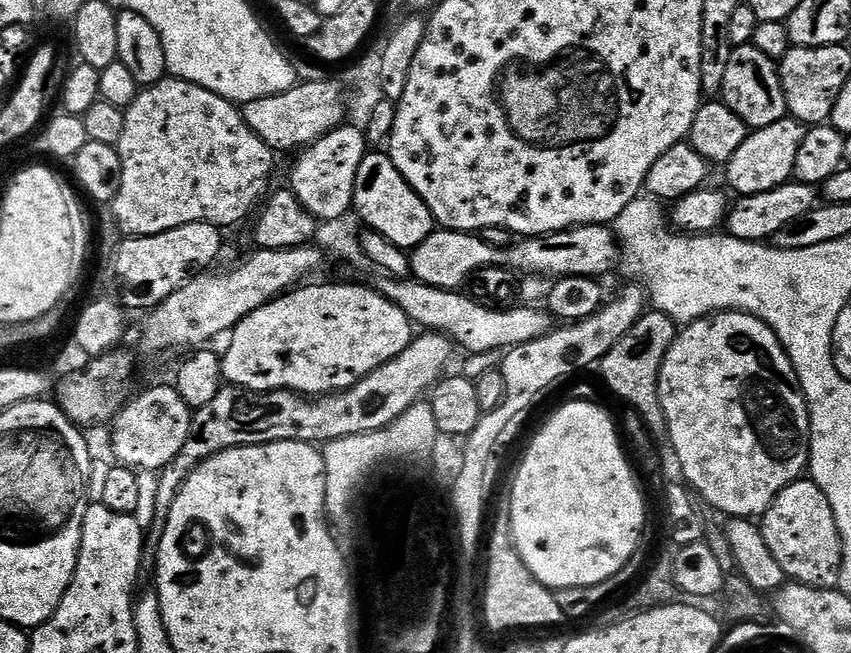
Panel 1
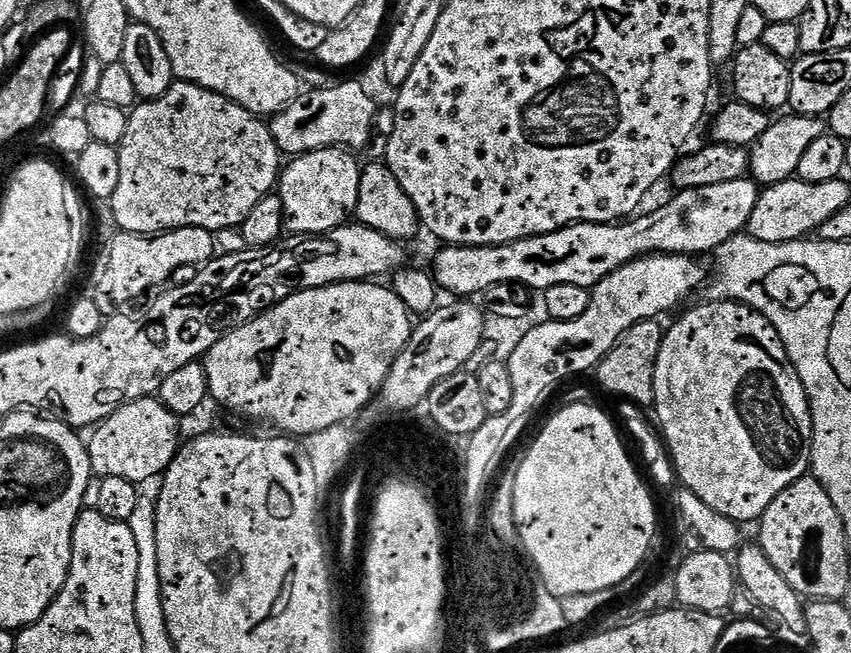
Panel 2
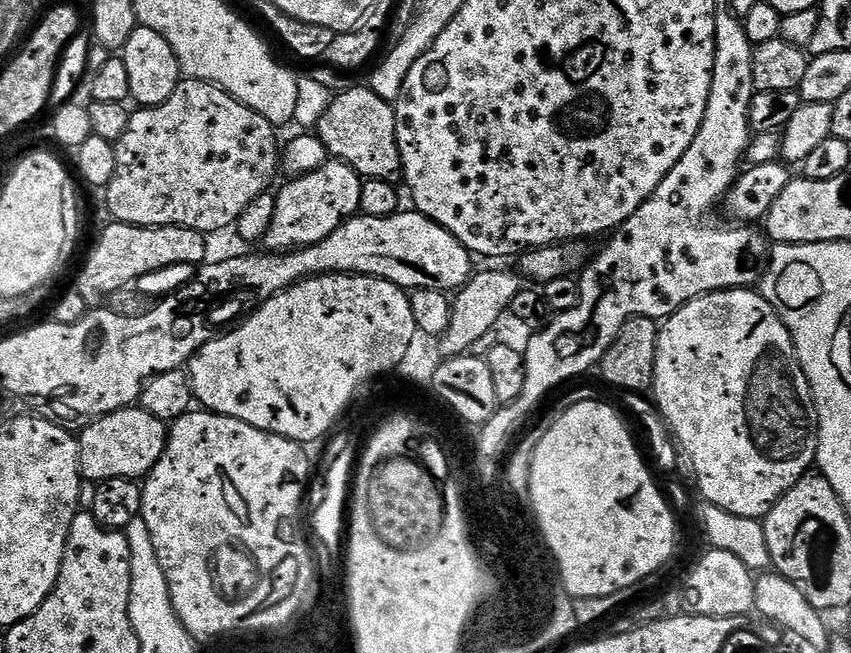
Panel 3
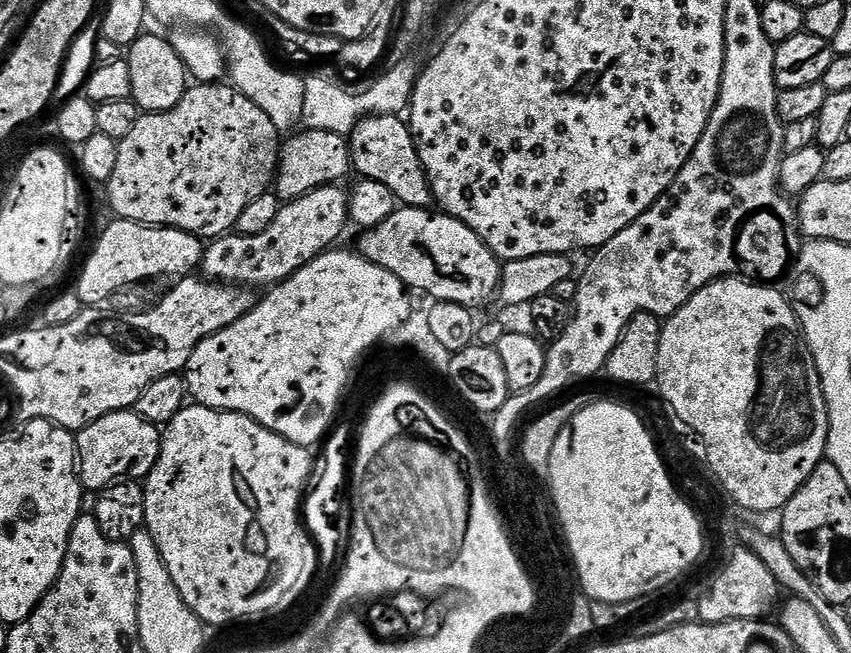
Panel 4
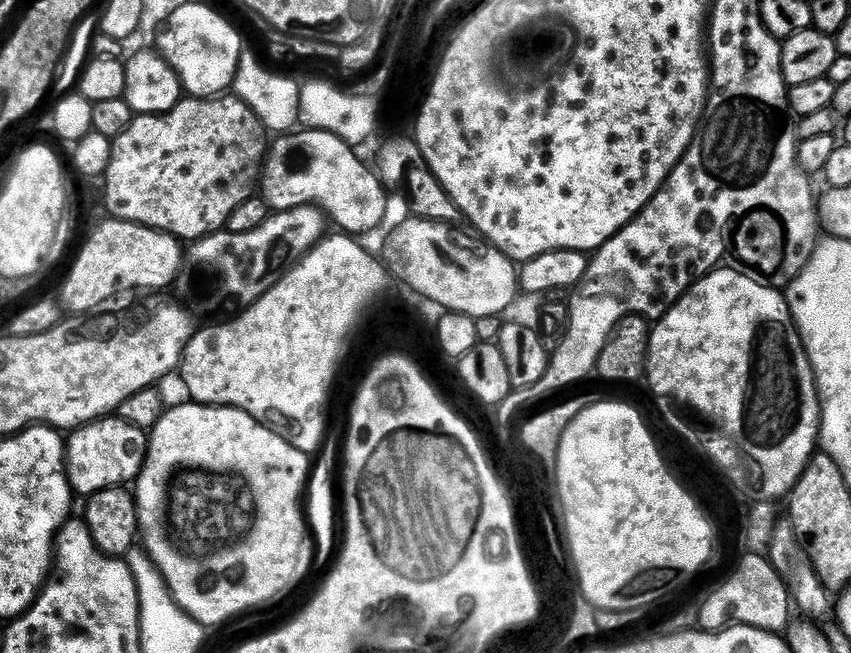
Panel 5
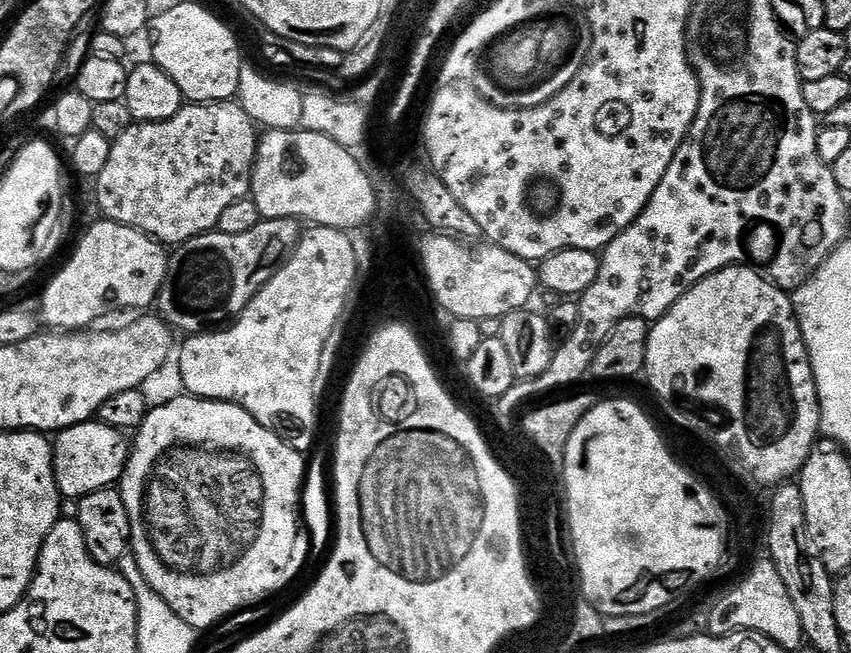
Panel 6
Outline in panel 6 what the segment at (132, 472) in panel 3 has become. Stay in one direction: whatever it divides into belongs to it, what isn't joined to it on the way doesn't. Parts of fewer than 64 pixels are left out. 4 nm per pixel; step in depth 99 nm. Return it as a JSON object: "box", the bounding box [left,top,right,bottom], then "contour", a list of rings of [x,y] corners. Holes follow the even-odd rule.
{"box":[52,418,130,502],"contour":[[[96,418],[55,433],[52,465],[61,497],[68,499],[69,496],[72,502],[76,502],[91,492],[119,485],[120,475],[128,464],[128,456],[130,460],[130,444],[124,441],[124,436],[121,429],[106,426]]]}

